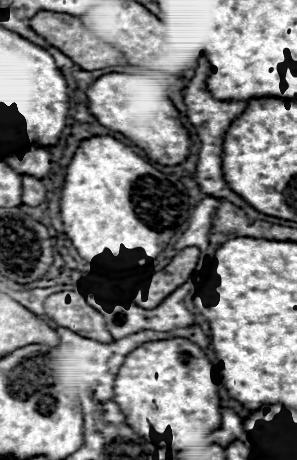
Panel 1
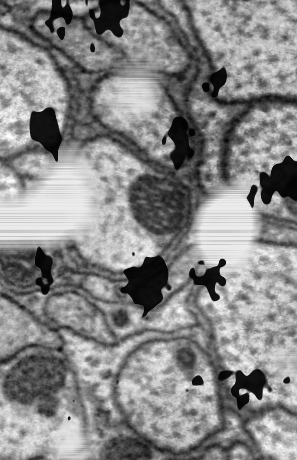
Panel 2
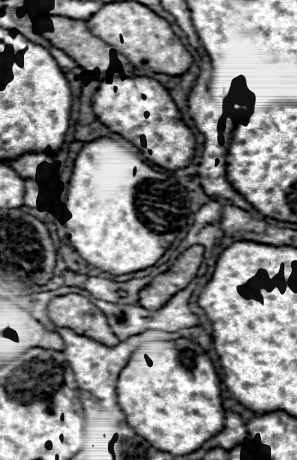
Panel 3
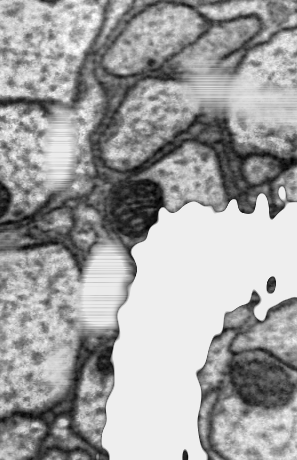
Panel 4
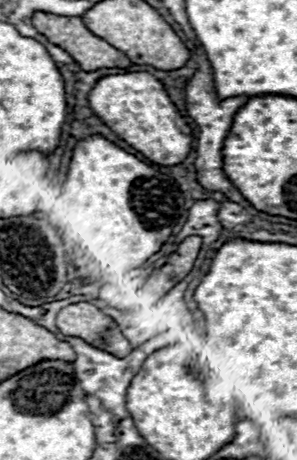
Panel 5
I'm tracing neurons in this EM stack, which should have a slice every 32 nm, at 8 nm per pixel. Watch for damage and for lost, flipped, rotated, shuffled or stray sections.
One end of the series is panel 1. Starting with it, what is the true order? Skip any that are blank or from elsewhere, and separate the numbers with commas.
1, 2, 3, 4, 5

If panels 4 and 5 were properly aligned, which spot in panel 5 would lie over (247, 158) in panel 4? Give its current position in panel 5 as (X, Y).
(41, 152)

